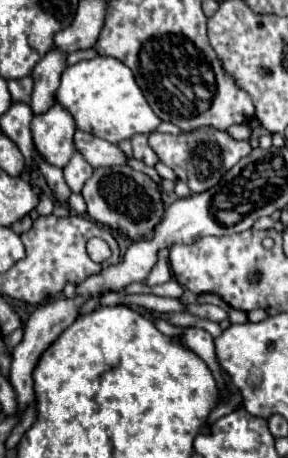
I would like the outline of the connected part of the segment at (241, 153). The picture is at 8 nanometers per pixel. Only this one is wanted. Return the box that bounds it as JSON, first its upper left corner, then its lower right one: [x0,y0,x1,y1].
[149,127,251,193]

